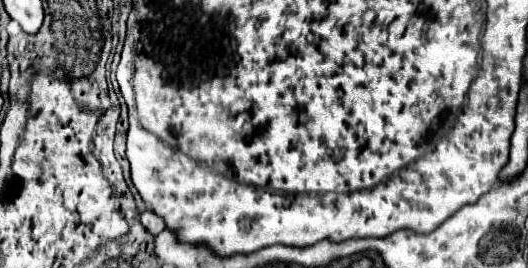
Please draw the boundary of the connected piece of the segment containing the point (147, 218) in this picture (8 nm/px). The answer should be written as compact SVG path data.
M147 209L141 213L141 223L147 227L147 231L151 231L153 235L159 235L161 229L165 229L165 219L161 215L157 215L155 211Z

